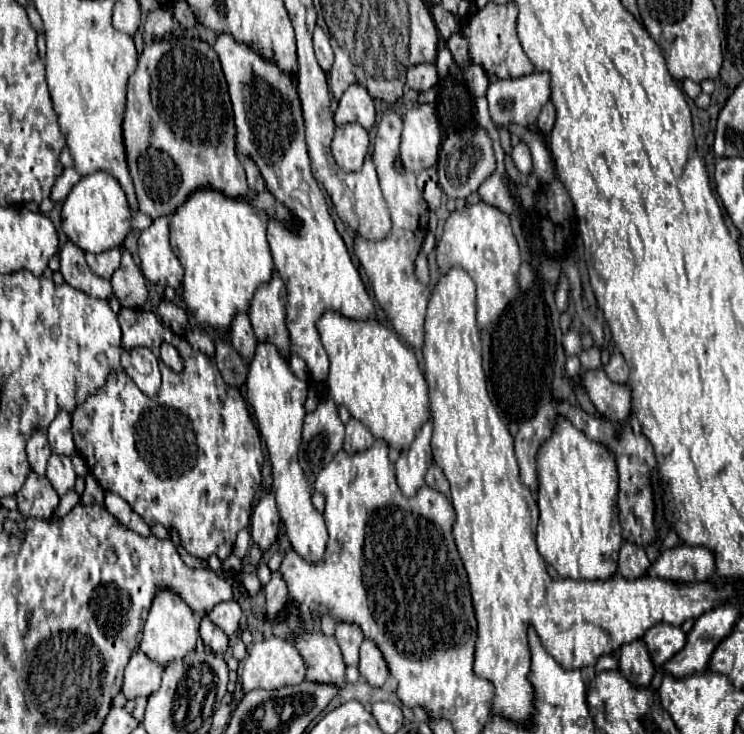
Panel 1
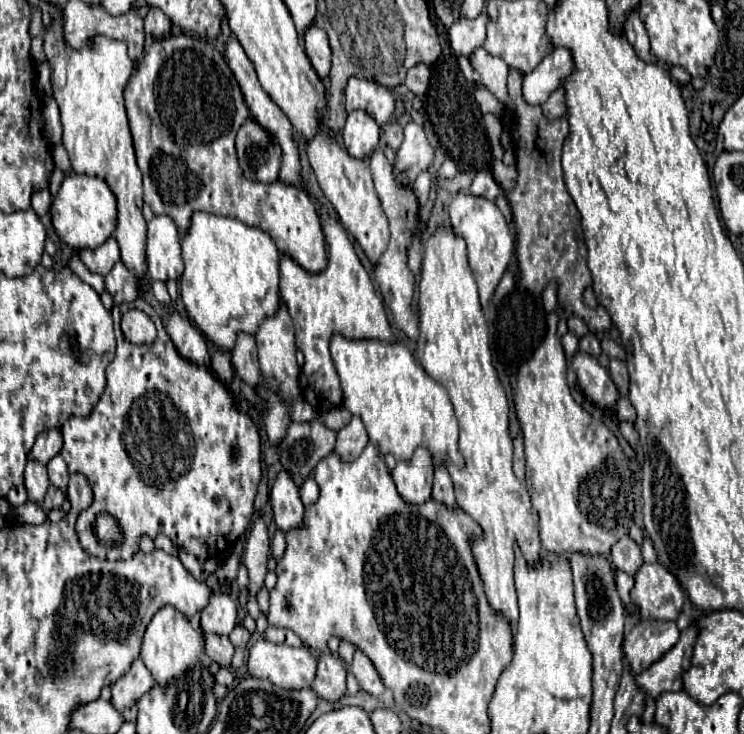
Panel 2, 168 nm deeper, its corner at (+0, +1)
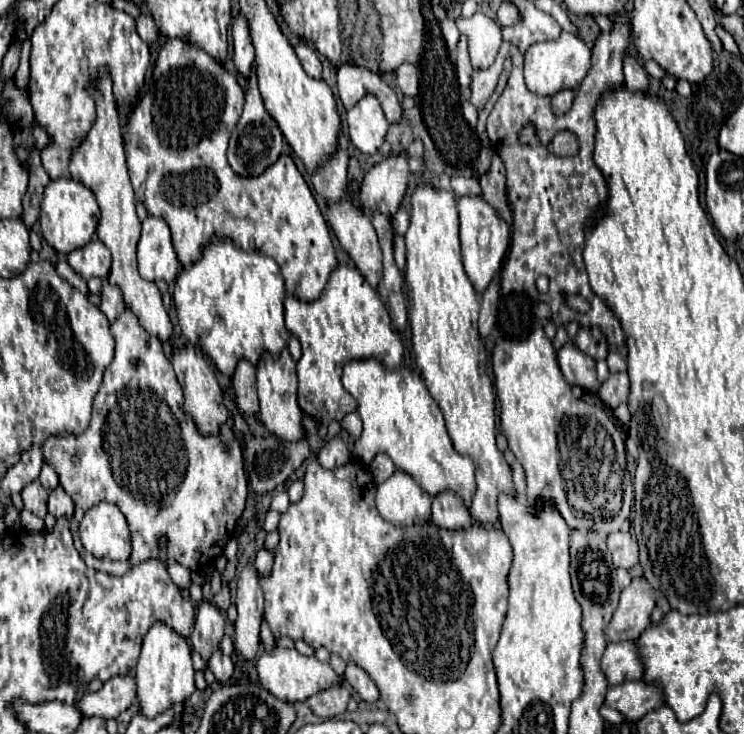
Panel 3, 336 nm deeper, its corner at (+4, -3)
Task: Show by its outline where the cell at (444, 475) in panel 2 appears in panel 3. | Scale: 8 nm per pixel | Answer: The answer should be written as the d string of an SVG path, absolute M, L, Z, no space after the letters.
M441 492L439 496L433 498L433 514L431 520L439 528L447 530L459 530L459 528L469 528L471 526L471 516L461 504L459 496L453 492Z

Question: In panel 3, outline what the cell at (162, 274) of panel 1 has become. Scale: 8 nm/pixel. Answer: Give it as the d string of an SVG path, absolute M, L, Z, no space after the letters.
M147 216L143 220L141 238L137 244L139 274L145 280L173 282L179 272L179 260L171 244L171 232L163 218Z

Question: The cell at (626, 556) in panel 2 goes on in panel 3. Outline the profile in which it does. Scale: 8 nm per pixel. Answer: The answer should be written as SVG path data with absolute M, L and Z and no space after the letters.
M611 532L607 538L609 552L613 556L613 564L621 568L631 568L639 562L637 540L629 532Z

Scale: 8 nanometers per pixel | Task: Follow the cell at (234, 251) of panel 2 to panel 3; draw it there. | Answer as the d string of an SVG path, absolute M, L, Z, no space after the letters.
M213 238L213 242L203 250L203 260L181 270L175 284L175 308L181 330L189 344L199 346L217 366L217 370L225 376L233 376L235 366L241 358L249 360L253 366L259 364L263 352L269 352L273 358L287 346L289 332L283 320L283 300L285 300L285 284L275 260L257 252L243 252L231 240Z

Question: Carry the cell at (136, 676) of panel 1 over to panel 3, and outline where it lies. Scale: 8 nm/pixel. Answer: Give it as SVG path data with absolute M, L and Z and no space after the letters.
M113 676L109 678L99 692L85 690L77 700L77 706L83 716L101 716L117 718L123 710L137 702L135 678L133 676Z

